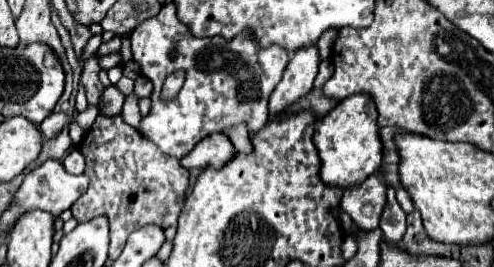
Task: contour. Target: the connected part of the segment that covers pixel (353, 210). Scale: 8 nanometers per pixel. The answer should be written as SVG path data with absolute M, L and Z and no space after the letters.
M371 175L359 187L345 189L341 209L361 227L361 231L373 231L379 227L381 209L385 205L385 183Z

